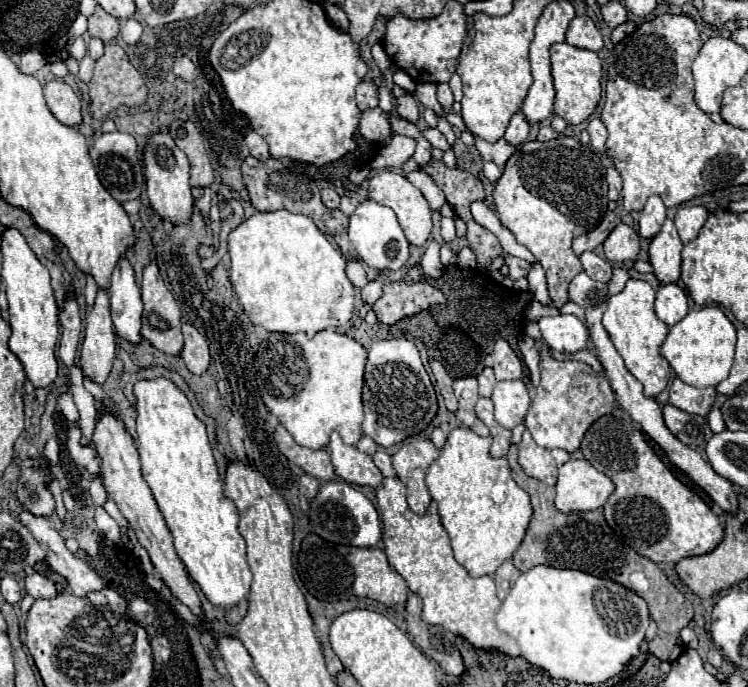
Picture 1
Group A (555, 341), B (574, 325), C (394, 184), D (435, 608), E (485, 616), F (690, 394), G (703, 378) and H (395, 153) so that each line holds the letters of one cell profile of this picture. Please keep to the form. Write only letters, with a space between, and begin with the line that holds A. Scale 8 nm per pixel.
A B
C
D E
F
G
H

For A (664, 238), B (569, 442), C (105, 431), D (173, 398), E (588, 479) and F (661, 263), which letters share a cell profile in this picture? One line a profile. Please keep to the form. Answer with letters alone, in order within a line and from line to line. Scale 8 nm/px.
A F
B
C
D
E

